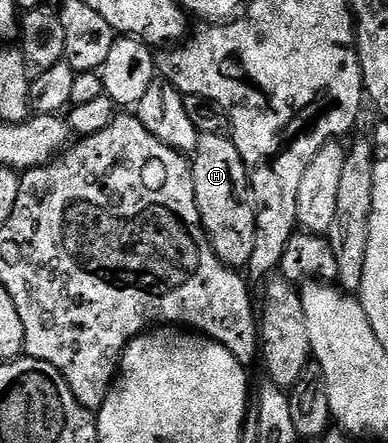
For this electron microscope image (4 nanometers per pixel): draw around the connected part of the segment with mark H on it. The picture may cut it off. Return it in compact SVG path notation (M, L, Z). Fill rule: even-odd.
M205 132L191 162L200 221L208 232L212 249L223 264L237 270L243 269L256 249L256 199L242 154L238 154L236 144L227 135Z

